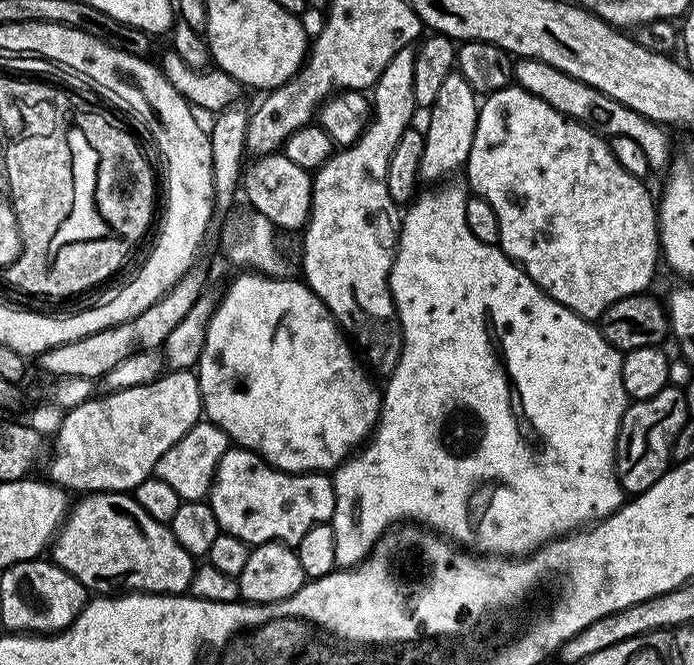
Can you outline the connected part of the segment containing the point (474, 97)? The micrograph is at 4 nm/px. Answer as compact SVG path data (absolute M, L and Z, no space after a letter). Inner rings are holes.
M453 71L446 74L446 78L442 81L442 87L439 88L438 94L434 98L432 107L427 113L428 128L423 129L424 133L424 149L422 150L422 162L420 163L421 181L436 180L432 182L444 182L449 179L451 172L456 172L465 167L468 163L468 155L470 154L470 146L474 146L474 130L476 129L476 113L478 111L478 94L470 86L470 82L466 82L466 78L462 78L462 74Z

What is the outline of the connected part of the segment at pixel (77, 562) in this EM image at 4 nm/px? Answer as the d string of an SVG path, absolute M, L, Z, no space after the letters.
M94 492L84 494L71 505L60 531L50 545L50 559L66 570L92 594L184 594L192 587L194 558L174 538L171 527L154 522L136 499L126 492Z

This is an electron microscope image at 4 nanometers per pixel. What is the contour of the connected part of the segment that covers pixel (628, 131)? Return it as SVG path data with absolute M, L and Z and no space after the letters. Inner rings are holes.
M517 59L514 64L514 80L519 87L542 98L542 102L554 106L554 110L558 110L571 120L578 120L585 124L593 132L599 132L605 138L621 136L638 142L638 146L642 146L642 151L646 153L646 162L653 173L660 171L663 173L669 167L673 152L672 144L664 133L667 131L655 120L638 114L638 110L630 110L630 106L622 106L622 102L602 94L602 90L594 90L594 86L586 86L586 82L541 60Z

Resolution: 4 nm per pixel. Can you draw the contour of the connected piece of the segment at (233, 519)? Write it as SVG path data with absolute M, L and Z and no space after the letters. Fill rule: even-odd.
M232 446L218 462L206 502L214 510L220 531L242 538L249 546L273 542L295 546L306 530L331 521L334 486L331 475L281 472L255 452Z

